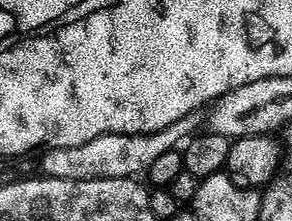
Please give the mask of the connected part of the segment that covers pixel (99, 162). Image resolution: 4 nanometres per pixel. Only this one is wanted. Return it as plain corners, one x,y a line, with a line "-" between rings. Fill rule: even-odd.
192,113
185,119
180,119
175,123
157,133
150,135
103,135
95,137
94,140
87,141
86,144
75,145
71,149
49,149
40,156
40,174
47,179
58,179
59,181
95,181
96,179
131,179
141,177
144,171
149,171
172,147
180,148
198,130
197,126
202,126
203,119

